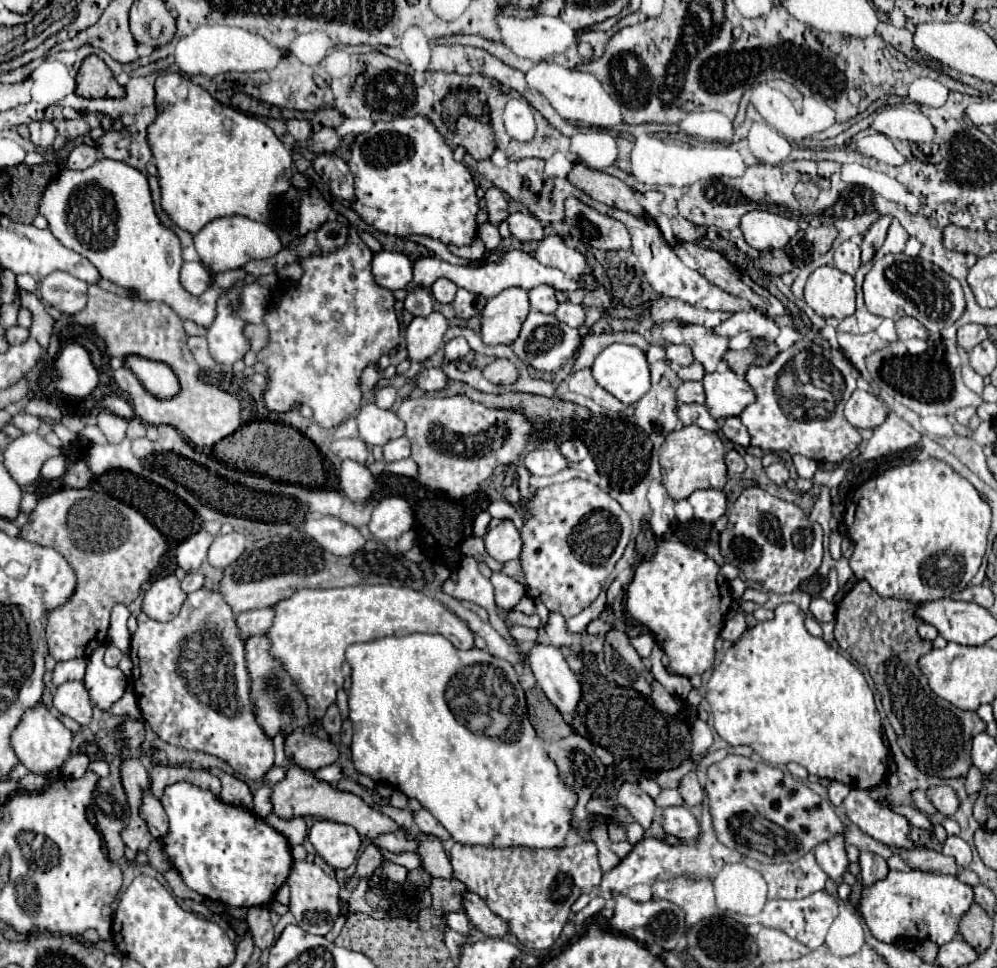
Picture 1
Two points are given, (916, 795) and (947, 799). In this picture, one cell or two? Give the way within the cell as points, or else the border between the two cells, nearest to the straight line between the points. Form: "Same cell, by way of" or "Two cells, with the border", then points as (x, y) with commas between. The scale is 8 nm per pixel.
Two cells, with the border (926, 791), (927, 798), (929, 799), (929, 802), (931, 802), (931, 804), (933, 804), (933, 806), (935, 806), (935, 808), (937, 809), (938, 816)

